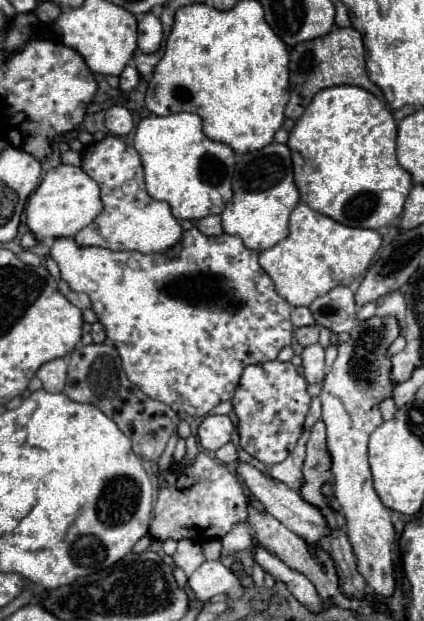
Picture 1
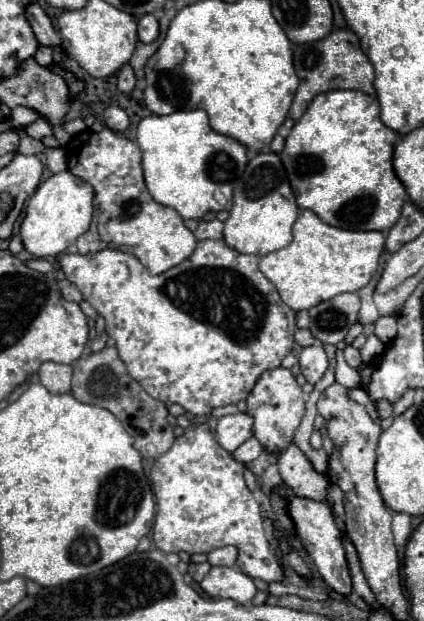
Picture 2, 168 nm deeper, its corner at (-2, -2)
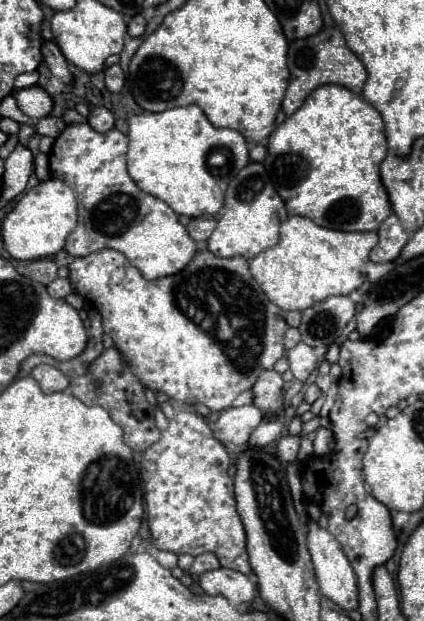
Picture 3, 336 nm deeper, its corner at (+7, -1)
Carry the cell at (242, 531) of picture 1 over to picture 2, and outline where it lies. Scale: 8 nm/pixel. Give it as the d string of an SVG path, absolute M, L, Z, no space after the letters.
M224 546L224 548L218 548L218 550L210 552L208 562L212 566L234 566L236 556L238 556L238 550L234 546Z

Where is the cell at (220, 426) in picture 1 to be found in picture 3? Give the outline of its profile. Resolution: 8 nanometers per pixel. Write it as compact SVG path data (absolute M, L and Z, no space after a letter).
M253 405L229 407L215 421L213 433L221 443L233 443L233 445L245 447L249 435L261 423L261 419L263 415Z

